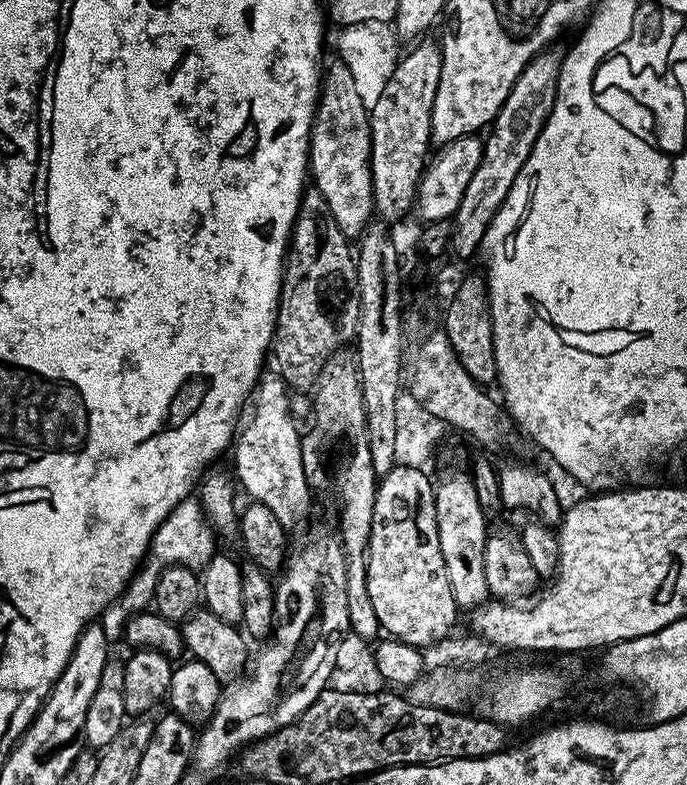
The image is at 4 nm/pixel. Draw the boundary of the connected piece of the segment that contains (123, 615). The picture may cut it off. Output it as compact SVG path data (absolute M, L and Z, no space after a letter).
M189 498L183 500L181 504L167 516L160 527L156 529L152 546L148 550L148 555L143 564L136 570L135 576L128 584L127 588L120 593L120 599L110 607L105 608L100 616L100 625L103 633L109 642L119 641L124 635L124 625L136 615L138 605L136 605L136 596L144 600L153 595L156 590L156 580L161 572L170 564L184 564L193 570L203 569L212 561L212 557L217 555L216 548L217 533L208 517L204 515L204 510L200 506L199 499Z

